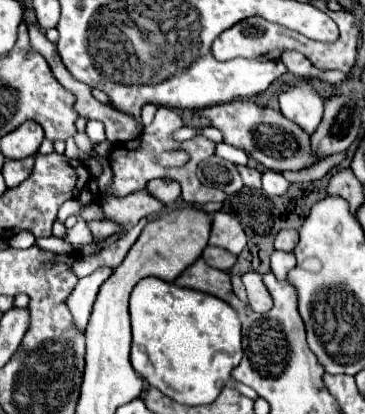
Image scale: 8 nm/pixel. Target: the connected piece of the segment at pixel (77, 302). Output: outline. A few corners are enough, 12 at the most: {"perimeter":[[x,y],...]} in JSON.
{"perimeter":[[100,267],[82,277],[68,307],[78,329],[86,329],[98,289],[110,275]]}

